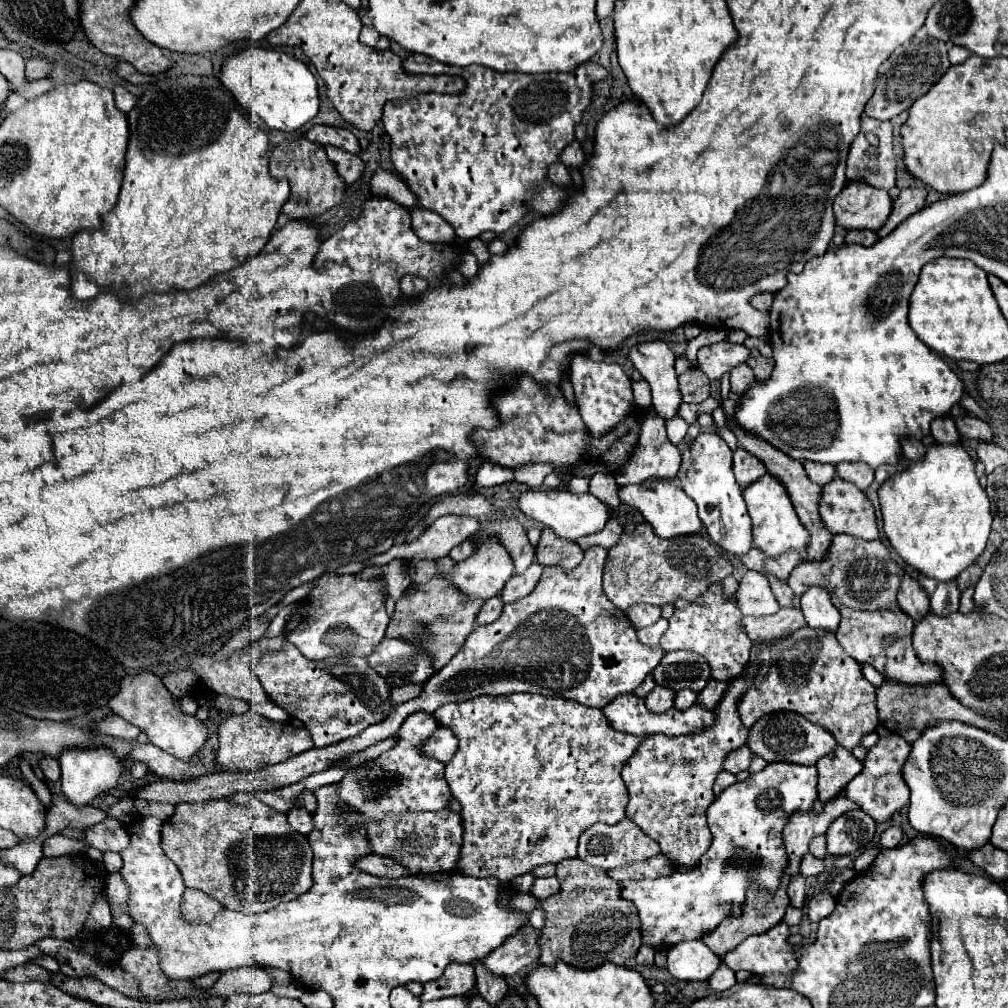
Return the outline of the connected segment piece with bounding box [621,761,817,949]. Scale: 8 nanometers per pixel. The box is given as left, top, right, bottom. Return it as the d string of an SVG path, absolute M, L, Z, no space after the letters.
M785 761L769 763L763 771L749 775L747 781L727 787L707 809L707 821L713 833L713 845L699 859L699 867L693 869L677 867L673 869L671 875L659 879L623 881L621 893L625 897L631 897L639 909L639 921L641 921L639 931L643 935L643 943L651 945L653 949L661 949L689 939L703 939L705 935L713 933L725 917L737 917L743 913L741 905L745 901L745 893L751 883L755 883L757 891L761 893L777 891L777 885L789 863L781 831L795 811L805 813L813 809L815 797L817 797L815 765L795 765Z

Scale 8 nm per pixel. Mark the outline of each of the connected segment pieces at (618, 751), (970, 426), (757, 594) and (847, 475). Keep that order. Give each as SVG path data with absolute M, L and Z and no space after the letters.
M511 693L511 695L481 695L477 699L465 701L465 703L447 703L445 707L439 707L433 717L437 719L439 725L449 727L455 737L459 739L459 749L453 755L453 759L445 765L445 779L451 789L451 795L461 803L461 817L463 817L463 849L461 849L461 859L457 865L457 871L463 875L471 877L495 877L499 881L511 881L517 875L531 873L537 865L545 863L559 863L561 859L567 857L577 857L577 841L579 835L589 829L595 823L607 823L615 825L625 817L625 807L627 807L627 787L623 785L621 779L621 769L629 755L637 749L637 743L643 739L637 735L629 733L619 733L609 727L603 711L597 711L593 707L581 707L581 703L573 703L569 699L557 699L557 697L541 697L541 695L531 695L531 693Z
M961 413L957 417L951 417L955 421L955 427L959 431L961 437L965 439L979 439L979 441L991 441L991 429L989 425L979 419L979 417L973 417L973 415L967 415L967 413Z
M747 571L745 577L739 581L737 589L737 601L743 615L773 615L779 611L779 603L765 579L763 573Z
M839 463L837 475L845 481L855 483L861 491L865 491L873 483L873 469L865 467L865 463Z

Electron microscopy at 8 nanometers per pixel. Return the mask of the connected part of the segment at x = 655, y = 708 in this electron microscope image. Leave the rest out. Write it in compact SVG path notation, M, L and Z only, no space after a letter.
M657 685L649 693L649 697L645 699L645 703L647 703L649 711L653 711L653 713L665 713L665 711L669 711L673 707L673 699L675 699L675 693L669 691L669 687Z

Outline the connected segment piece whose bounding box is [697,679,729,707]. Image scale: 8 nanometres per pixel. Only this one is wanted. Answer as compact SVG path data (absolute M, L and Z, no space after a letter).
M711 679L711 681L707 683L707 687L699 693L697 703L703 703L705 707L715 707L715 705L721 701L721 697L723 697L727 685L729 685L729 683L721 683L721 681Z

